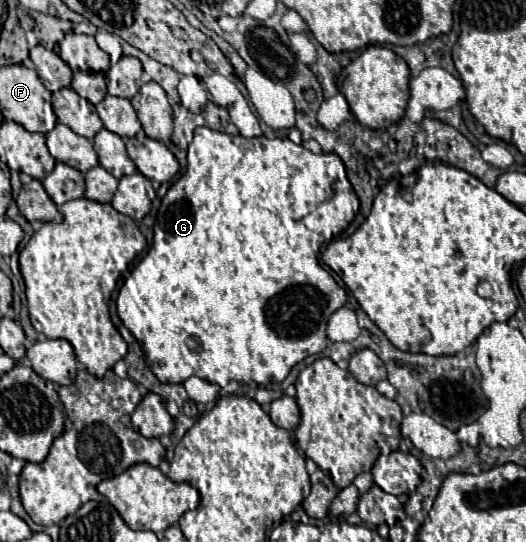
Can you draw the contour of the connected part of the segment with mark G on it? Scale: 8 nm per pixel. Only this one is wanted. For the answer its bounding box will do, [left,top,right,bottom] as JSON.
[118,127,360,387]

